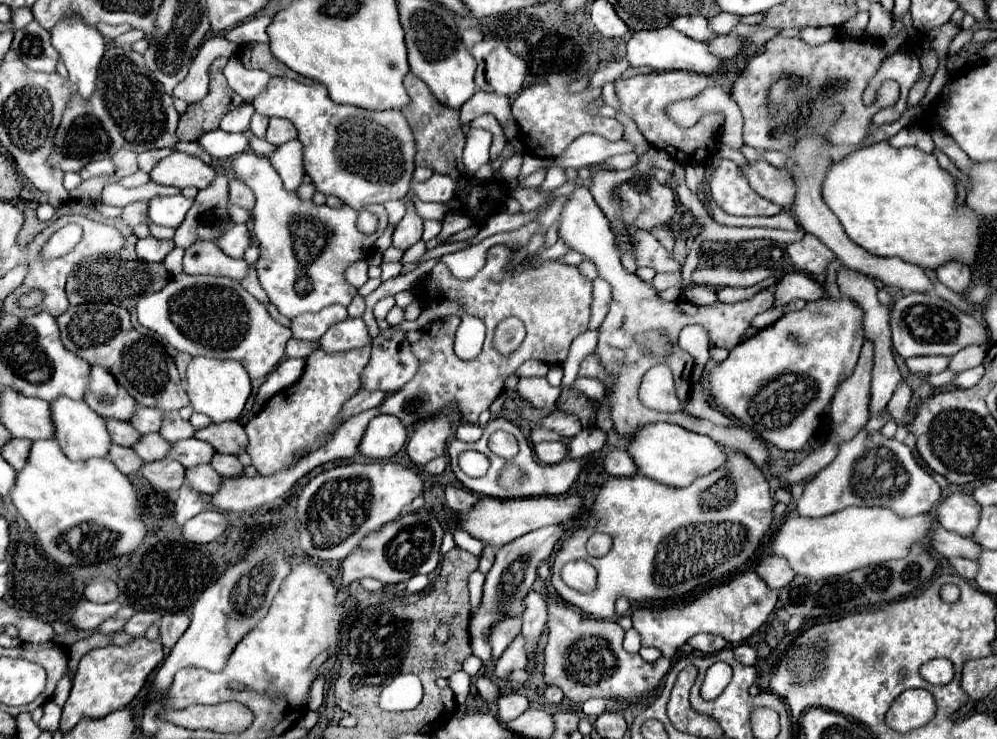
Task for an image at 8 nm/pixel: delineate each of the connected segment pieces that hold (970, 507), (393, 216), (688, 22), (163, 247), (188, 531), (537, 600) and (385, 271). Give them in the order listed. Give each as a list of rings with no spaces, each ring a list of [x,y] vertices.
[[[952,493],[946,499],[942,499],[936,507],[936,519],[938,523],[954,533],[960,535],[972,535],[972,529],[976,529],[976,521],[980,515],[980,505],[972,499],[972,495],[966,493]]]
[[[390,201],[384,205],[386,213],[388,213],[388,223],[396,225],[400,221],[400,217],[404,217],[404,201]]]
[[[688,15],[688,17],[676,17],[670,23],[676,31],[696,39],[696,41],[708,41],[714,37],[714,33],[708,27],[708,19],[702,15]]]
[[[146,237],[146,239],[138,239],[136,243],[136,253],[140,259],[144,261],[164,261],[164,257],[174,249],[174,241],[166,239],[166,241],[158,241],[154,237]]]
[[[206,509],[192,517],[184,527],[182,527],[182,537],[190,543],[210,543],[218,535],[224,533],[228,527],[228,517],[226,513],[218,509]]]
[[[530,591],[526,597],[524,597],[524,611],[522,611],[522,633],[524,633],[524,639],[526,639],[526,649],[528,649],[528,655],[534,653],[536,645],[538,645],[538,639],[540,639],[540,633],[546,625],[546,599],[542,593],[538,591]]]
[[[398,261],[395,263],[382,263],[380,267],[382,269],[381,279],[384,282],[398,276],[403,268],[403,265],[401,261]]]

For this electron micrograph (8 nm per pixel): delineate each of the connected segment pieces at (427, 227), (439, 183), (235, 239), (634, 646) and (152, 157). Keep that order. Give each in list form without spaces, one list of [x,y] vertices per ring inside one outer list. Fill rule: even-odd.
[[[426,221],[426,223],[424,223],[424,235],[422,235],[422,241],[430,241],[430,239],[438,237],[440,229],[442,229],[442,223],[440,223],[440,221]]]
[[[434,173],[424,183],[410,185],[412,195],[416,195],[423,202],[446,203],[454,197],[455,189],[455,181],[452,181],[448,175],[440,173]]]
[[[234,225],[230,229],[226,229],[218,239],[216,245],[230,257],[242,257],[246,247],[252,243],[252,237],[248,237],[250,231],[246,225]]]
[[[634,629],[626,631],[626,637],[624,637],[624,649],[626,649],[628,653],[638,653],[640,647],[642,647],[642,645],[640,645],[640,635],[638,635]]]
[[[150,149],[150,151],[140,153],[140,155],[138,155],[140,169],[146,171],[146,173],[150,173],[150,169],[152,169],[158,161],[162,161],[164,157],[168,157],[172,151],[174,151],[174,149]]]

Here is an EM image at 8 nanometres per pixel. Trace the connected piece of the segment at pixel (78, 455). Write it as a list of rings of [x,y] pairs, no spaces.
[[[58,397],[50,403],[50,419],[54,425],[54,439],[70,461],[84,461],[90,457],[106,457],[110,447],[110,437],[104,419],[94,413],[84,401],[74,401],[68,397]]]

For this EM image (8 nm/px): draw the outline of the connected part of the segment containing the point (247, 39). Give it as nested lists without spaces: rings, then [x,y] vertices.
[[[256,15],[248,21],[242,21],[234,29],[226,33],[226,39],[236,43],[236,45],[246,45],[246,43],[268,43],[266,27],[270,25],[270,17],[266,15]]]

